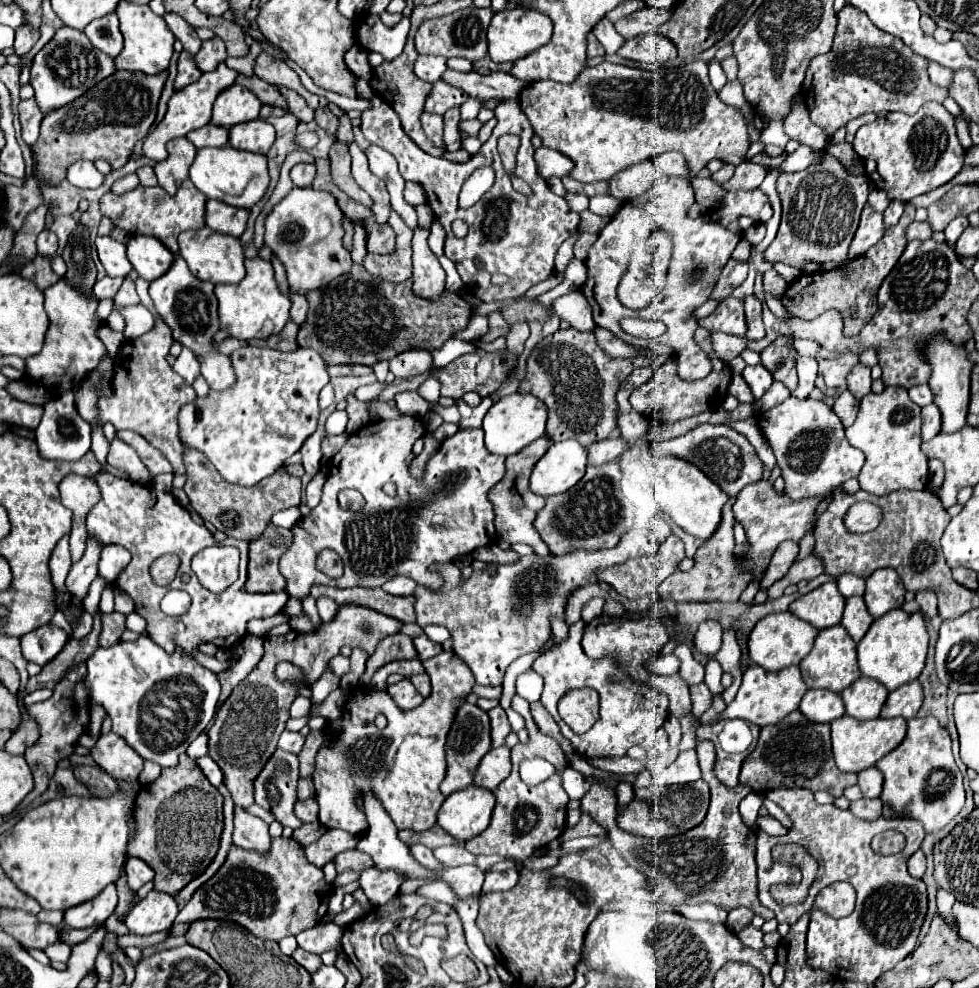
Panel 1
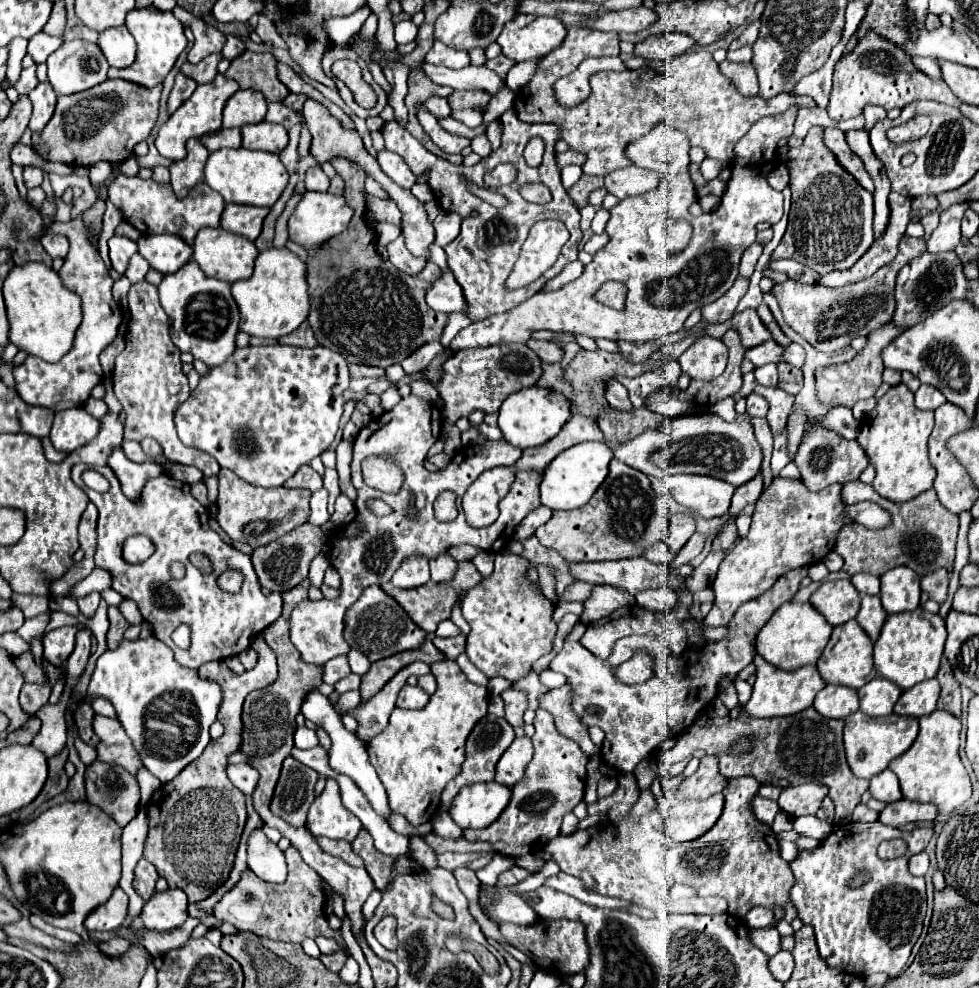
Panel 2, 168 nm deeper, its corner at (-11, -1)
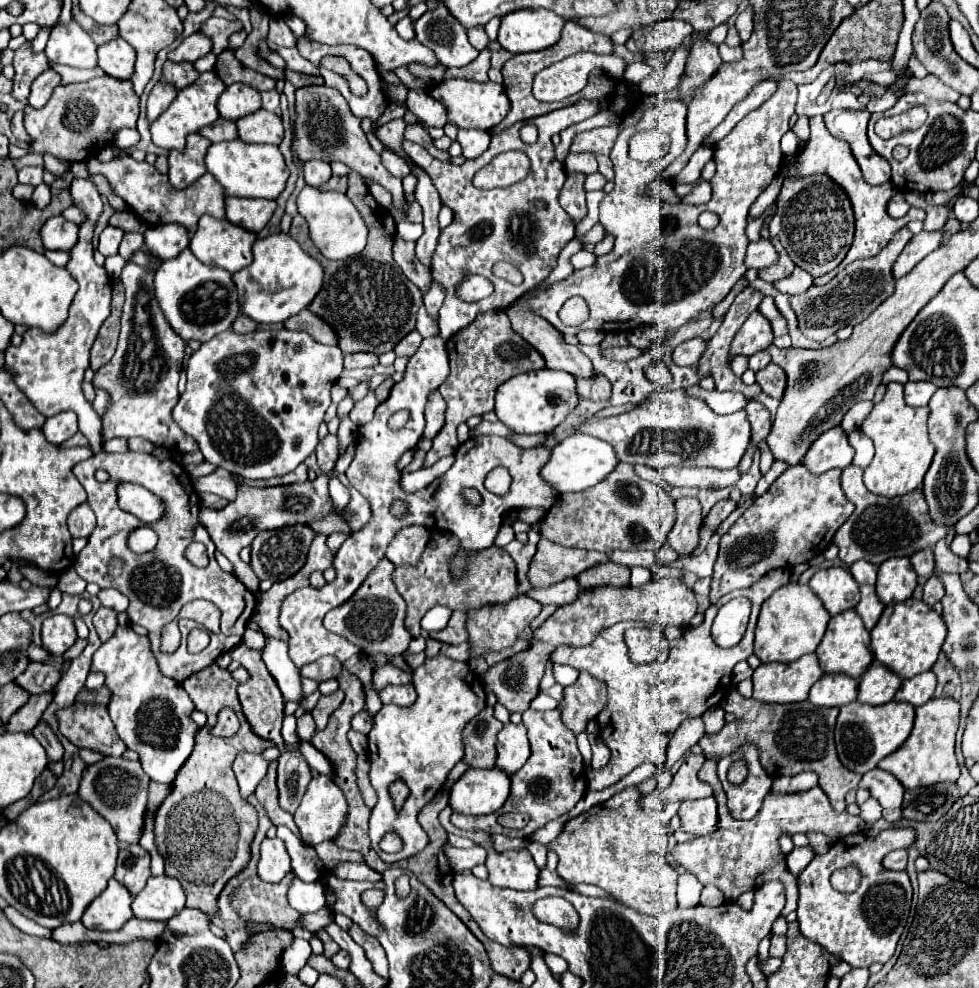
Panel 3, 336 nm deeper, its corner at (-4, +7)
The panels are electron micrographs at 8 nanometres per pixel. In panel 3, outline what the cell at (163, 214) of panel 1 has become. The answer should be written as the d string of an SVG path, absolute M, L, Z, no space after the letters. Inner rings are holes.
M127 154L111 160L111 162L101 162L93 156L85 164L87 164L87 172L91 170L89 174L103 174L111 182L115 194L121 196L131 206L131 210L149 226L177 222L193 234L197 230L197 222L203 214L213 214L215 218L225 218L225 190L209 172L203 174L195 184L191 184L183 190L175 190L173 186L169 186L169 178L165 174L159 174L155 170L155 166L151 166L147 162L135 162Z

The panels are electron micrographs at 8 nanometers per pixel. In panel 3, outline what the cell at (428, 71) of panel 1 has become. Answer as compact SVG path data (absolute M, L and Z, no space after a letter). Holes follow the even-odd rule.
M443 2L437 4L435 10L427 10L415 22L417 40L435 52L435 58L449 66L459 68L473 62L479 54L469 40L467 30L457 22Z

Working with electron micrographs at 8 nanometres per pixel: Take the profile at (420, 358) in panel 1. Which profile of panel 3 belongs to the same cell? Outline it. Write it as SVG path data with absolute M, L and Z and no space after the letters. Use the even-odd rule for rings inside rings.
M411 330L405 338L401 338L401 342L399 342L393 350L395 350L397 356L407 356L407 358L411 358L411 356L417 352L421 340L423 340L421 334L419 334L417 330Z

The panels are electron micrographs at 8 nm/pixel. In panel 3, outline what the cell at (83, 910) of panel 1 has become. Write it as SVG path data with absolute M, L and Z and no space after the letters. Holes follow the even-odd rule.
M115 878L109 880L109 886L87 906L81 922L89 930L113 932L119 930L127 920L133 918L131 910L133 896L125 886L121 886Z

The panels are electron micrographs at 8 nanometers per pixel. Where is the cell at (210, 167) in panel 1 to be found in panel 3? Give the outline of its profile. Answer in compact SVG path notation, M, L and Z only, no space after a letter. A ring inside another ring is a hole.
M241 140L211 144L205 156L205 164L229 196L275 200L285 190L289 178L289 168L285 164L281 150L269 144L245 144Z

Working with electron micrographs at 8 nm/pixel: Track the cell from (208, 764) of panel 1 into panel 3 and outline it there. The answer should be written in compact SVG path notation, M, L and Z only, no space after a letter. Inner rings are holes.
M249 752L237 754L233 762L233 772L239 782L239 792L245 800L255 792L257 784L267 774L267 766L269 762L261 754L249 754Z

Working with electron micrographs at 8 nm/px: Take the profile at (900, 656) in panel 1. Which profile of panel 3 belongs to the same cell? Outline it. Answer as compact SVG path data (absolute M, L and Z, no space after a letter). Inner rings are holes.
M905 600L901 604L885 606L877 626L871 630L871 646L875 658L901 678L909 678L931 670L937 662L941 646L947 636L947 626L943 618L927 606L923 600Z

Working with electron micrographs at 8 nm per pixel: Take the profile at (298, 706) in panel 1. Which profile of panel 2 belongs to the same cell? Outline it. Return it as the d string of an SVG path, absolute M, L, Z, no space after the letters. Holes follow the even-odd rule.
M300 727L296 730L294 735L294 745L298 748L308 749L313 748L319 744L317 736L311 736L312 733L315 733L312 730L307 729L306 727Z

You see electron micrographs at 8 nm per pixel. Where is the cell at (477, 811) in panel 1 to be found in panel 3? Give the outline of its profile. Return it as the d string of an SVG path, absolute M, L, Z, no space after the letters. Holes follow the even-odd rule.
M469 768L451 788L449 806L467 816L497 812L511 788L511 778L497 768Z

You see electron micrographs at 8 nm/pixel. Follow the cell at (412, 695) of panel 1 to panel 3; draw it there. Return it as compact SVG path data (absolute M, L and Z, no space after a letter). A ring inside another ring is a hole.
M413 684L403 686L385 686L379 692L379 698L383 704L397 704L397 706L411 706L415 702L415 690Z

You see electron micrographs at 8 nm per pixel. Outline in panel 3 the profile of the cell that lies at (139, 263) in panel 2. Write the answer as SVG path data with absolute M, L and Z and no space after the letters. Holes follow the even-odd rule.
M127 232L123 236L123 242L121 242L121 248L119 248L119 254L129 260L129 254L133 254L135 250L141 250L143 246L143 236L137 234L137 232Z

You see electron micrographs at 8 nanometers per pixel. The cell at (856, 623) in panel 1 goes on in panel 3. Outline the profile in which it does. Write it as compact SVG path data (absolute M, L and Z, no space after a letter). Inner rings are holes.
M863 584L863 586L861 586L861 602L857 604L855 612L861 616L861 620L863 620L863 624L865 624L867 630L871 630L871 628L877 624L883 608L885 608L885 606L881 604L881 600L879 600L877 594L875 594L875 586Z

